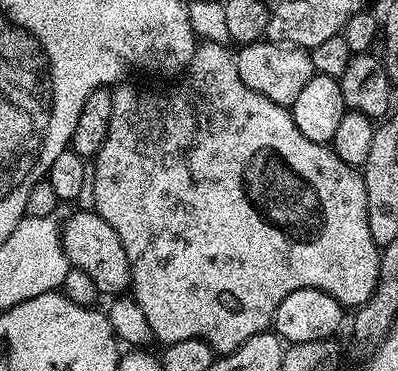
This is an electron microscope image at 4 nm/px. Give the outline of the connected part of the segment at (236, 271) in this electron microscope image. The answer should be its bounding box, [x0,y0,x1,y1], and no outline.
[92,43,380,354]

